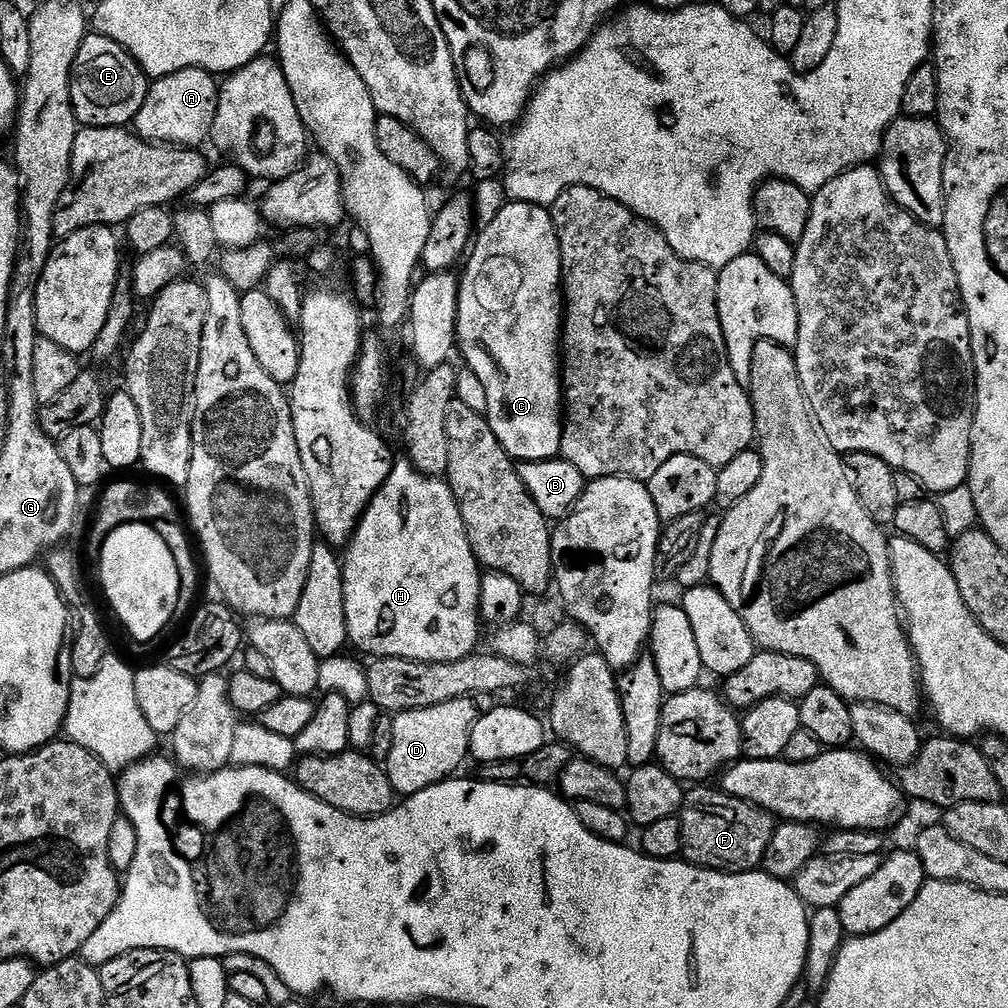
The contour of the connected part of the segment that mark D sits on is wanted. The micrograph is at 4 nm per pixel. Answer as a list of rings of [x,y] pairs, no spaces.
[[[463,696],[438,706],[401,712],[393,722],[393,746],[386,761],[393,793],[407,798],[432,784],[449,779],[465,759],[469,759],[470,734],[478,715],[475,699]]]

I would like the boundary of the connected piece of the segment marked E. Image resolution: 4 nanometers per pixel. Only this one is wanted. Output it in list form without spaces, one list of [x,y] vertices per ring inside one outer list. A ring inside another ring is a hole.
[[[89,34],[85,36],[82,46],[78,50],[78,58],[74,58],[74,66],[72,67],[72,105],[74,106],[74,114],[76,115],[77,121],[83,127],[86,128],[123,128],[131,125],[135,121],[138,110],[142,110],[142,106],[146,102],[146,94],[150,87],[150,78],[140,68],[140,63],[136,61],[134,57],[130,55],[121,44],[114,42],[110,38],[105,36],[98,36],[95,34]]]

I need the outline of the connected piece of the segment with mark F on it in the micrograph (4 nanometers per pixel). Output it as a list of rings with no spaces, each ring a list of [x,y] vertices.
[[[692,786],[684,793],[684,805],[678,813],[682,826],[683,859],[698,868],[709,868],[715,872],[754,872],[764,863],[766,846],[770,846],[770,838],[774,834],[777,821],[771,812],[754,806],[745,800],[728,796],[722,790],[716,792],[712,786]]]

